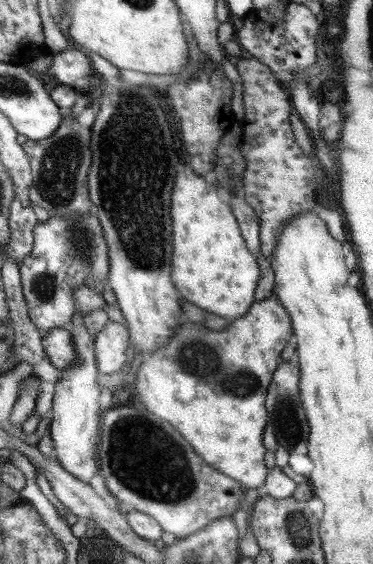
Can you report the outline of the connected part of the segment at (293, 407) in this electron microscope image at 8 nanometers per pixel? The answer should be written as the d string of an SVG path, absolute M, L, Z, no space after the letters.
M289 361L281 362L275 370L265 400L269 427L274 430L278 445L287 449L290 455L307 455L308 453L309 424L305 418L305 408L301 404L300 382L299 366L291 364Z

